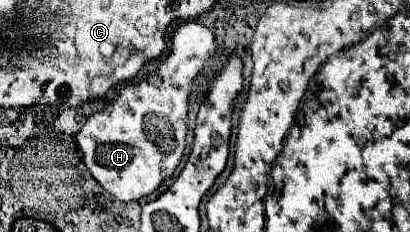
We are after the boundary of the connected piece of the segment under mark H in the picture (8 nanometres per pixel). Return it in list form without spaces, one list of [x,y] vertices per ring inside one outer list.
[[[196,21],[182,23],[172,35],[172,51],[164,63],[138,85],[124,87],[118,97],[100,113],[88,117],[86,125],[76,135],[78,147],[84,153],[84,163],[92,177],[104,187],[108,195],[118,201],[138,201],[152,195],[164,183],[164,169],[176,169],[184,155],[186,135],[188,135],[188,99],[192,83],[206,65],[206,61],[216,53],[216,39],[212,31]]]

